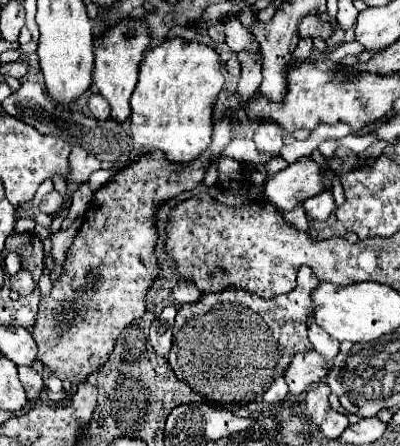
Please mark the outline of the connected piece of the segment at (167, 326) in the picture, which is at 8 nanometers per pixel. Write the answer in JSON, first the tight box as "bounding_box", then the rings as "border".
{"bounding_box":[149,305,177,357],"border":[[[171,305],[171,307],[165,307],[161,311],[161,315],[157,315],[151,323],[151,329],[149,329],[149,341],[153,345],[153,351],[159,355],[159,357],[167,357],[169,349],[171,349],[171,341],[173,341],[173,323],[175,323],[175,315],[177,315],[177,309]]]}

